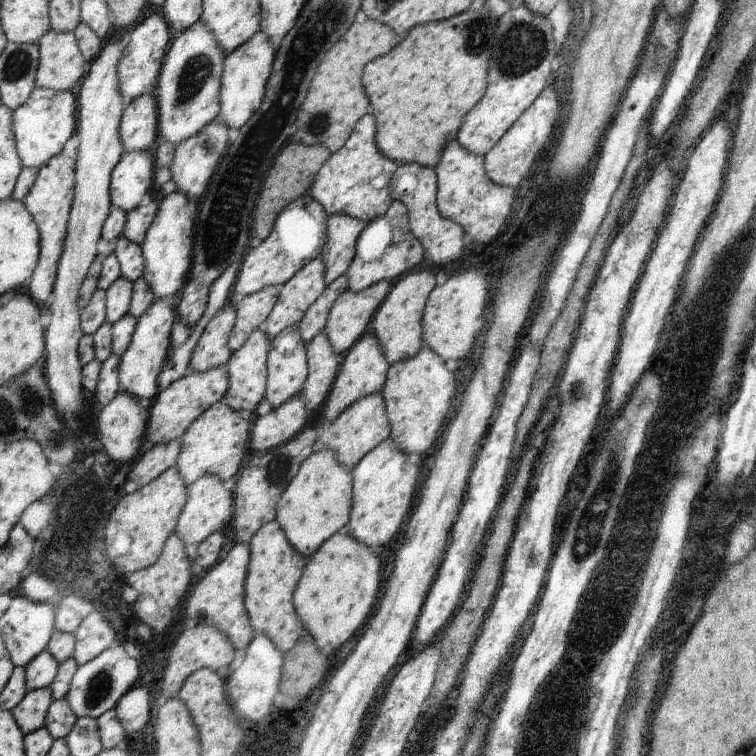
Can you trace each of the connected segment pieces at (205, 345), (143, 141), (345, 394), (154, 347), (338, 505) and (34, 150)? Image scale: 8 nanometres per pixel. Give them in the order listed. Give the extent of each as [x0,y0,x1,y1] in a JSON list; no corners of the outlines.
[[191,298,236,373],[121,92,159,151],[325,332,390,422],[120,299,177,400],[277,447,355,557],[12,87,78,201]]

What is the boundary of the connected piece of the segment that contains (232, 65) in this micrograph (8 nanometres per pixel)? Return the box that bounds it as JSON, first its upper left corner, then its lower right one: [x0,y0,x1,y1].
[219,31,278,130]

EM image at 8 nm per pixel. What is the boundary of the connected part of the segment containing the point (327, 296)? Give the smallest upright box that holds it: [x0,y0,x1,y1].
[299,275,349,346]

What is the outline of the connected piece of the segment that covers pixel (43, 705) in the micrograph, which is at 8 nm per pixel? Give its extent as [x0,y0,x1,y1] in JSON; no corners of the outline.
[12,687,53,735]

